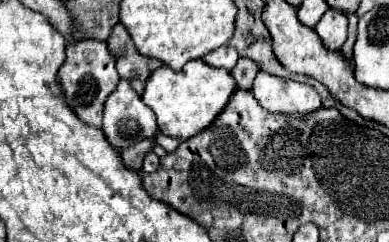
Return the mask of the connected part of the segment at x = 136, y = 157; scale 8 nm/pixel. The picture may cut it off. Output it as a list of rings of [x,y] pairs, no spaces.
[[[154,138],[136,142],[136,144],[132,144],[130,148],[122,148],[122,150],[120,150],[120,156],[122,156],[124,166],[130,168],[130,170],[136,170],[136,172],[142,170],[142,160],[144,160],[144,156],[152,150],[152,144],[154,144]]]

